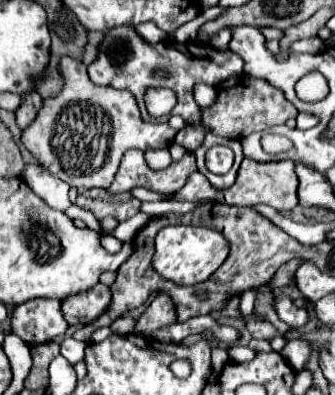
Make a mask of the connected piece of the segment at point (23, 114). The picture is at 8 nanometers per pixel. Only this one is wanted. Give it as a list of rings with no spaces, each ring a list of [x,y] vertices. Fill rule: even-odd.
[[[23,96],[23,104],[17,108],[17,126],[21,128],[21,130],[25,130],[31,122],[33,122],[33,118],[37,116],[37,112],[41,110],[41,106],[43,106],[43,98],[41,96]]]

